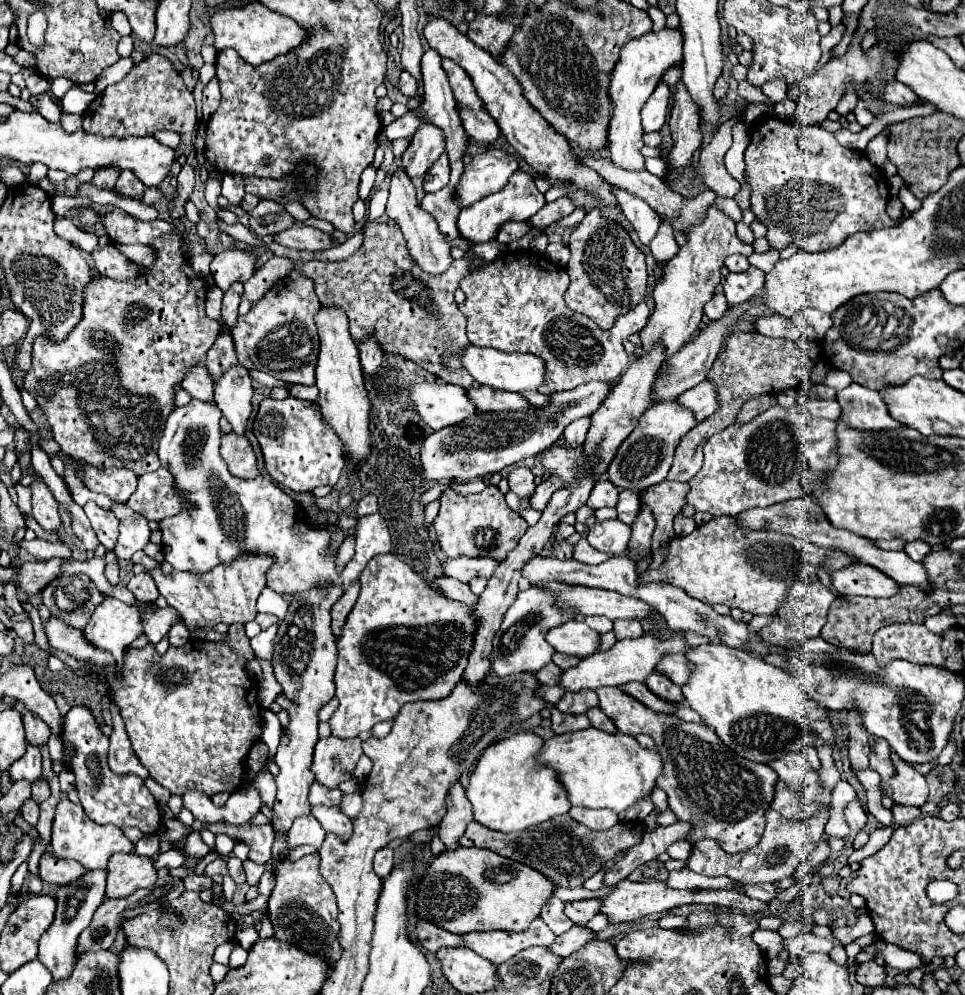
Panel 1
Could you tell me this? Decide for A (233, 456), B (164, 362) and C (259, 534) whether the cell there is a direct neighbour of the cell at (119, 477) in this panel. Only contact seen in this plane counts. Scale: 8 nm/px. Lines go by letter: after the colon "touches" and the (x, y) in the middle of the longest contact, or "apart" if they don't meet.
A: apart
B: touches (113, 466)
C: apart

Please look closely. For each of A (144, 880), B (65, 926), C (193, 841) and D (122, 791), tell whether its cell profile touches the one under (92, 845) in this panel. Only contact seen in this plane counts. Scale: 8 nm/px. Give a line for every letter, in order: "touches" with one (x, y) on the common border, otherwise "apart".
A: touches (116, 853)
B: touches (97, 869)
C: apart
D: touches (94, 820)

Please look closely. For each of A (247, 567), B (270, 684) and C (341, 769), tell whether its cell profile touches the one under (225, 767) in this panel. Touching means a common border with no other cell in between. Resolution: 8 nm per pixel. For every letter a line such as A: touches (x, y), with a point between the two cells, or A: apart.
A: touches (237, 622)
B: touches (257, 695)
C: apart

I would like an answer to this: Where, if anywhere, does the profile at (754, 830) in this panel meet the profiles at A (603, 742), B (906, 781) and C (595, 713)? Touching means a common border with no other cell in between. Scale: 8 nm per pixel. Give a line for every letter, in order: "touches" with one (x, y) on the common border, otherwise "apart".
A: touches (663, 765)
B: apart
C: touches (608, 718)

